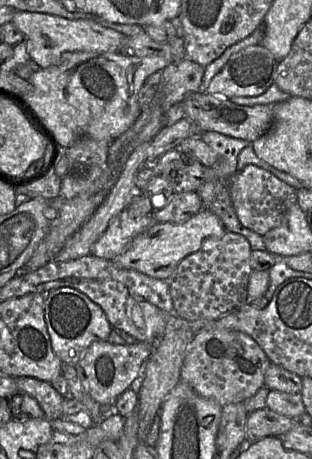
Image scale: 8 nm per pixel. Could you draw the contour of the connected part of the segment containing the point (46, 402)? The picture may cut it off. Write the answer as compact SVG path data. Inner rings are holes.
M18 377L16 379L19 393L33 397L44 411L46 418L63 418L62 402L65 398L50 383L31 377Z

